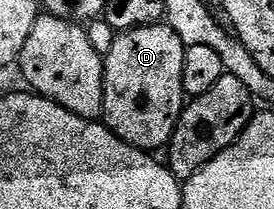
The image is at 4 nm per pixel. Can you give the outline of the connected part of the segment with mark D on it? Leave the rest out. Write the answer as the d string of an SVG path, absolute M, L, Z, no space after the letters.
M164 21L116 35L112 49L104 56L102 68L104 105L101 122L106 124L112 134L123 139L128 145L138 147L147 153L157 152L157 147L165 148L169 144L184 106L182 78L185 53L186 47L180 41L180 37L176 37L176 33Z

